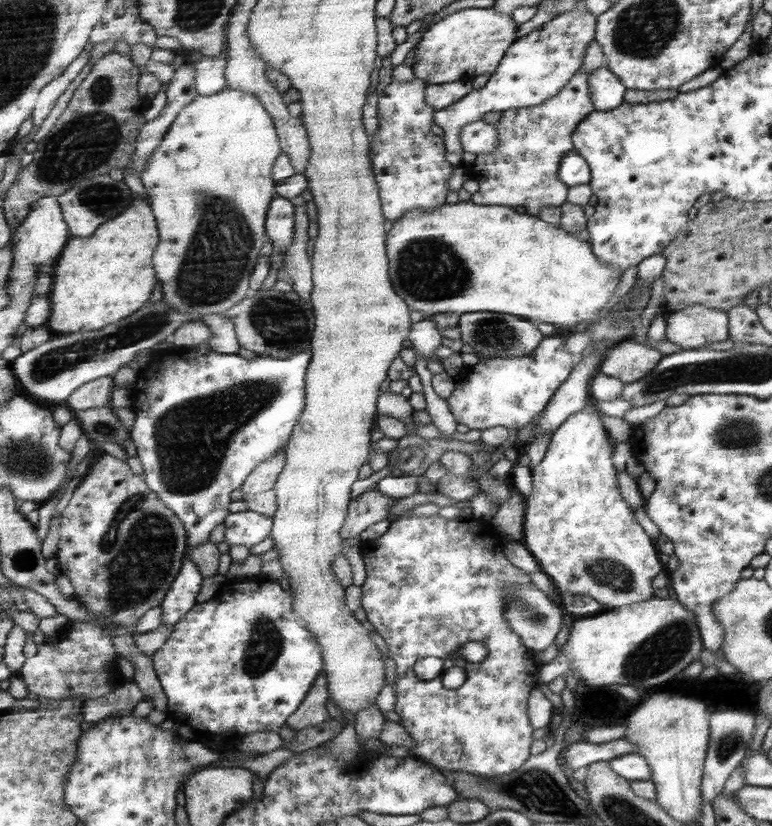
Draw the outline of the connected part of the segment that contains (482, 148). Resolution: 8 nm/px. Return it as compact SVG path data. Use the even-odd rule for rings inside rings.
M484 120L466 125L460 133L460 140L464 151L476 157L494 153L500 145L497 129Z

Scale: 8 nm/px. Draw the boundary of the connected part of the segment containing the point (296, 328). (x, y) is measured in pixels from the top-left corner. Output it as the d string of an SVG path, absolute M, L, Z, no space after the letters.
M275 288L250 292L225 315L233 323L239 345L252 350L258 357L285 359L312 350L312 336L316 329L316 314L310 301L296 291L281 292Z

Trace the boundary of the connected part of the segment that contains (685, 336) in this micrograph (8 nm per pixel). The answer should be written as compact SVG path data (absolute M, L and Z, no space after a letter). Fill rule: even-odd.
M698 304L671 311L665 321L665 338L681 350L702 349L706 344L729 338L729 315L718 309Z

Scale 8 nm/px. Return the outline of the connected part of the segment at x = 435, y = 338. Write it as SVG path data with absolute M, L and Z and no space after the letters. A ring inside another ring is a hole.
M430 318L414 323L409 336L412 349L424 359L424 362L437 360L435 350L442 345L442 338L441 330Z

